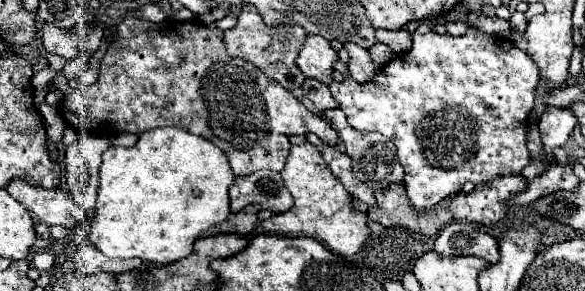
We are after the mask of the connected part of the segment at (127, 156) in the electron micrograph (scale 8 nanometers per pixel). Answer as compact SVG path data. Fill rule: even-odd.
M178 127L150 129L140 135L134 147L112 145L102 153L96 217L92 221L90 241L108 259L140 257L150 263L180 261L192 253L192 245L200 237L200 231L206 231L228 217L228 187L232 181L234 173L222 149Z

